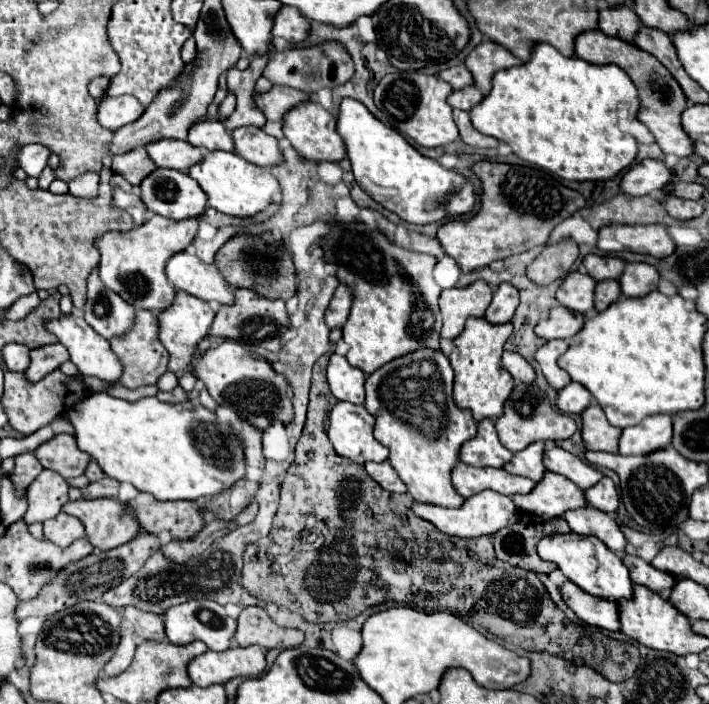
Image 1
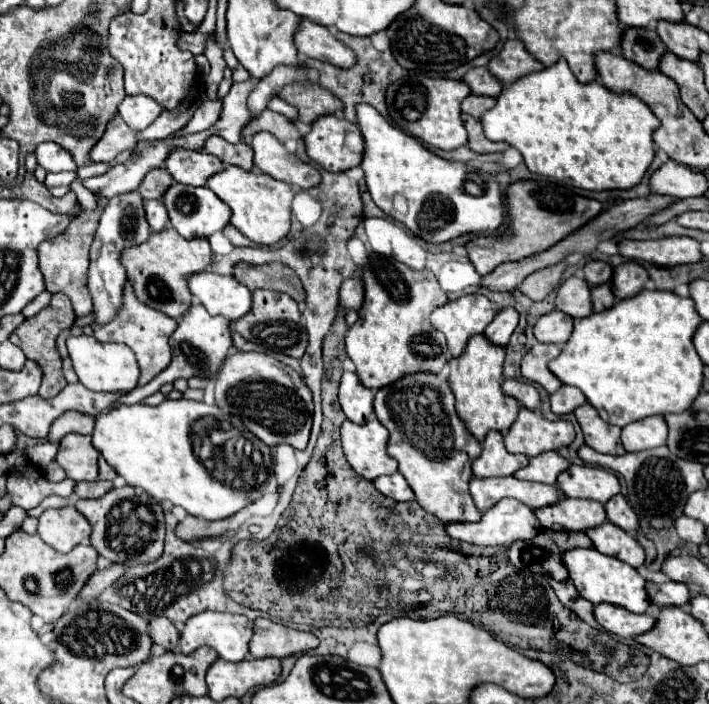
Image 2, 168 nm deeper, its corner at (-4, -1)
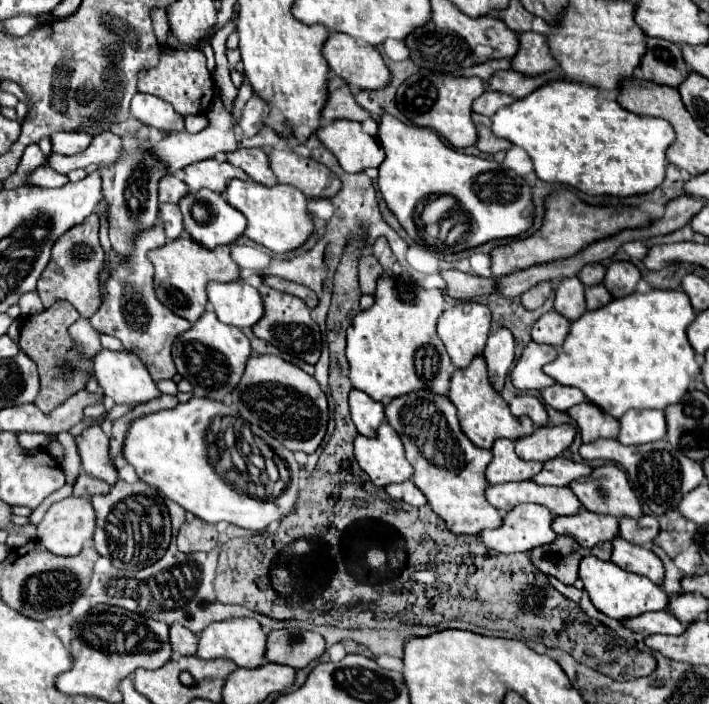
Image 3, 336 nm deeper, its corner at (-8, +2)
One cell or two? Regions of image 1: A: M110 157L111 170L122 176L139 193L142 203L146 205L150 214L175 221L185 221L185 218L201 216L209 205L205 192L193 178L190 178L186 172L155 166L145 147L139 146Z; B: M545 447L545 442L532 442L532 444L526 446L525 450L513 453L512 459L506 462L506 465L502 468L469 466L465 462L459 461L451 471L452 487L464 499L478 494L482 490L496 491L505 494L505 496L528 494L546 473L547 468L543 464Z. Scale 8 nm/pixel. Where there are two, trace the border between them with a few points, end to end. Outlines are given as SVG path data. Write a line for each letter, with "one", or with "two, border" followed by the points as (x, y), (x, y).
A: two, border (157, 167), (145, 177), (134, 188)
B: two, border (502, 467), (510, 473), (530, 477), (537, 482)

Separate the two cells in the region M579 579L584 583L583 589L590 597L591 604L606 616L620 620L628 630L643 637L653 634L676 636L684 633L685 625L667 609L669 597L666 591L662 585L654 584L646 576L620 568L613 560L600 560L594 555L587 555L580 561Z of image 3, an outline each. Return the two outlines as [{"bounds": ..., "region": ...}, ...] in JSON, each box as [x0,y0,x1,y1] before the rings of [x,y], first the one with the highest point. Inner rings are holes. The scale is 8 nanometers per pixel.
[{"bounds":[579,555,669,621],"region":[[[594,555],[583,556],[579,565],[579,579],[584,583],[583,589],[590,597],[591,604],[615,620],[622,621],[645,612],[667,609],[669,597],[662,585],[654,584],[646,576],[620,568],[613,560],[600,560]]]},{"bounds":[621,609,685,637],"region":[[[668,609],[645,612],[645,614],[628,618],[621,622],[628,630],[641,634],[643,637],[652,636],[653,634],[676,636],[683,634],[685,629],[685,625],[681,624]]]}]

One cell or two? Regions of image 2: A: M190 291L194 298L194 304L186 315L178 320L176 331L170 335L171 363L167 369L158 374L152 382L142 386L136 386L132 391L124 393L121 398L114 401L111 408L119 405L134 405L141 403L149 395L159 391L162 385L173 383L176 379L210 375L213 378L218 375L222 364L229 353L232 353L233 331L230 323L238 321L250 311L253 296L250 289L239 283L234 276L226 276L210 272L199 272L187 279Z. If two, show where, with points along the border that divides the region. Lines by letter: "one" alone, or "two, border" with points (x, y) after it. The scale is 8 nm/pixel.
A: two, border (194, 303), (200, 303), (211, 314), (224, 316), (230, 322)

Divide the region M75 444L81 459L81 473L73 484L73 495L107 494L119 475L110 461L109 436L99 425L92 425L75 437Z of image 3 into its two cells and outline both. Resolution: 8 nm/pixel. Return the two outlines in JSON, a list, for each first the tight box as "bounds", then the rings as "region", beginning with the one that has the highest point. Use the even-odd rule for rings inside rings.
[{"bounds":[75,425,118,485],"region":[[[99,425],[87,427],[75,437],[81,459],[81,471],[94,478],[114,485],[118,472],[109,457],[109,436]]]},{"bounds":[73,471,111,497],"region":[[[81,471],[76,479],[76,483],[73,484],[73,495],[76,497],[103,495],[110,491],[110,487],[111,485],[107,484],[107,482],[89,476],[89,474]]]}]

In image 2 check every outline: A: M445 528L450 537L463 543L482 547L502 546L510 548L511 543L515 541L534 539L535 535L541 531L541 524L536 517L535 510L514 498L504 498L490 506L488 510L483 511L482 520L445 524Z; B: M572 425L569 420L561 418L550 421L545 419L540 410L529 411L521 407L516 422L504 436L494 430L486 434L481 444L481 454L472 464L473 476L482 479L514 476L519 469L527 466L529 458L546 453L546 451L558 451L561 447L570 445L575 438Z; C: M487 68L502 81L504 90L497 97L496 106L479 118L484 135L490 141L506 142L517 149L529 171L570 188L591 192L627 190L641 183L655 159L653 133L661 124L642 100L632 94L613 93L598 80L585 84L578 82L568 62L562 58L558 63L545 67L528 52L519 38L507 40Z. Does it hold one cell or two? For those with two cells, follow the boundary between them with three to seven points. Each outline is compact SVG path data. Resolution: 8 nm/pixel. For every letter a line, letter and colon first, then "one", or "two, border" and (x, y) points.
A: one
B: two, border (503, 436), (504, 446), (511, 453), (521, 453), (529, 457)
C: two, border (545, 67), (529, 72), (504, 86)

